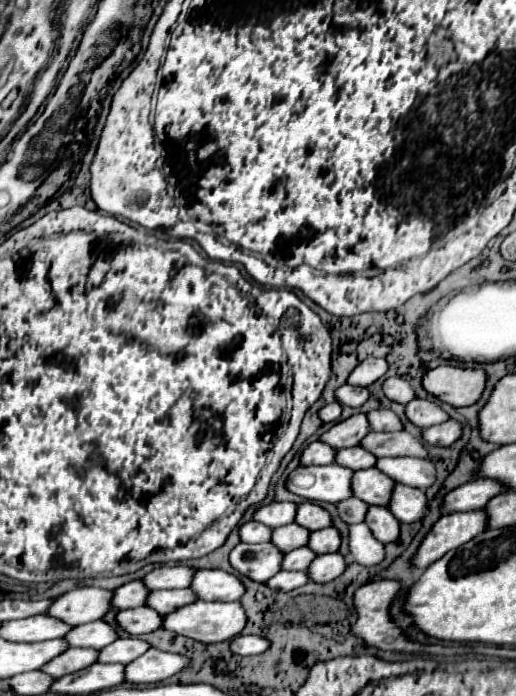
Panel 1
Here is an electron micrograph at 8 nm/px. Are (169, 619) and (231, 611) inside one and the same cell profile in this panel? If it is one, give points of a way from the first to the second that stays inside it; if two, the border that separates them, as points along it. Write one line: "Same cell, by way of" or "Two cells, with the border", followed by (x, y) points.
Same cell, by way of (200, 619)

